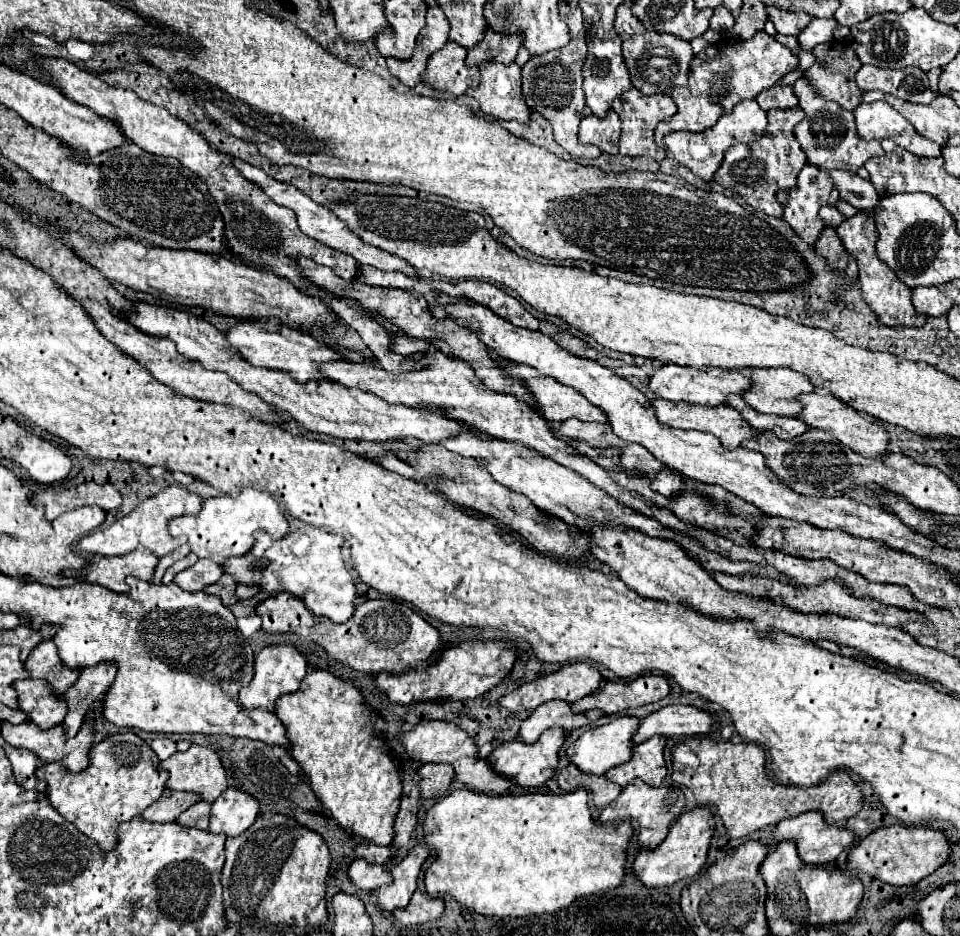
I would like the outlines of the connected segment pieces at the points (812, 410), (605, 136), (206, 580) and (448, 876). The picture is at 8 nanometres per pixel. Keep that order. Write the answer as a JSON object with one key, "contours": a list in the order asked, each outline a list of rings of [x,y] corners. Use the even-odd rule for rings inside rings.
{"contours":[[[[802,394],[800,402],[804,404],[804,410],[802,410],[800,418],[806,424],[810,424],[812,428],[820,428],[820,430],[830,432],[834,438],[838,438],[844,446],[850,446],[854,452],[876,456],[876,458],[888,454],[890,434],[872,416],[866,416],[864,412],[858,412],[850,404],[846,404],[840,398],[830,396],[830,394],[826,394],[826,396],[824,394]]],[[[614,110],[606,112],[604,118],[594,114],[584,116],[580,122],[578,138],[582,144],[594,144],[606,154],[618,154],[618,140],[620,140],[620,120]]],[[[198,560],[194,566],[176,574],[174,582],[188,592],[200,592],[206,586],[218,582],[222,574],[222,566],[218,566],[214,560]]],[[[466,788],[464,790],[452,790],[450,796],[442,798],[438,804],[434,804],[434,808],[428,810],[428,816],[424,820],[424,842],[428,844],[428,848],[438,852],[438,858],[426,870],[426,876],[424,876],[426,892],[432,898],[440,898],[440,896],[448,894],[472,912],[478,912],[478,914],[484,914],[484,916],[498,916],[498,918],[522,918],[522,916],[538,916],[538,914],[550,914],[550,912],[566,910],[582,896],[592,896],[592,894],[600,894],[604,890],[614,890],[622,884],[624,868],[626,868],[626,848],[628,848],[632,834],[634,834],[634,826],[630,822],[614,822],[614,824],[606,824],[606,826],[594,824],[592,814],[588,810],[588,792],[584,788],[580,788],[576,792],[558,794],[558,796],[546,796],[546,794],[536,794],[536,796],[532,796],[532,794],[526,794],[526,796],[508,796],[508,794],[506,796],[486,796],[486,794],[466,790]]]]}

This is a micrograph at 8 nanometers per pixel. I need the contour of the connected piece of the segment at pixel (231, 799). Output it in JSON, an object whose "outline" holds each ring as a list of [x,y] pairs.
{"outline":[[[228,788],[212,802],[210,832],[238,836],[254,824],[258,814],[260,806],[256,798],[238,788]]]}

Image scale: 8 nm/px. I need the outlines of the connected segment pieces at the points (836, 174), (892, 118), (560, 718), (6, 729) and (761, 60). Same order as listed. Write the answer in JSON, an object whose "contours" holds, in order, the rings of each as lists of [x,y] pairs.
{"contours":[[[[832,170],[830,174],[834,180],[834,186],[840,192],[840,198],[848,200],[858,210],[868,210],[878,204],[880,196],[876,188],[870,184],[870,180],[862,180],[860,176],[844,170]]],[[[888,102],[860,104],[858,108],[854,108],[854,116],[862,140],[888,138],[904,150],[926,158],[942,154],[942,146],[918,136],[914,126],[908,120],[904,120]]],[[[554,700],[550,704],[542,704],[538,706],[524,722],[520,728],[520,738],[524,742],[536,742],[540,738],[540,734],[552,726],[560,726],[566,732],[576,730],[580,726],[586,726],[590,722],[596,722],[598,718],[602,718],[604,712],[602,710],[588,710],[582,714],[574,714],[570,710],[570,704],[566,704],[564,700]]],[[[86,718],[80,732],[74,738],[66,738],[64,726],[54,726],[50,730],[40,730],[34,722],[26,722],[26,724],[18,724],[18,726],[14,726],[10,722],[2,722],[2,738],[16,748],[26,748],[26,750],[34,752],[44,762],[60,762],[66,768],[70,768],[70,772],[82,772],[90,764],[90,754],[88,752],[94,744],[94,722],[90,718]]],[[[764,30],[756,32],[750,40],[726,38],[716,44],[710,44],[706,50],[694,56],[690,64],[688,84],[678,86],[670,92],[672,100],[678,106],[678,112],[656,126],[656,144],[664,146],[664,136],[672,130],[690,130],[698,132],[710,128],[718,122],[722,114],[728,114],[738,102],[756,98],[762,88],[774,86],[782,76],[792,72],[798,66],[798,56],[768,36]]]]}

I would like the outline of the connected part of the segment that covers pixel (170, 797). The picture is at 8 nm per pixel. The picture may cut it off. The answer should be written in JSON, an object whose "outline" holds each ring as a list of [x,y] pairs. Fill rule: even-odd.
{"outline":[[[166,790],[160,800],[156,800],[152,806],[146,808],[142,818],[150,822],[174,822],[184,810],[188,810],[192,804],[200,802],[202,798],[194,792],[176,792],[176,790]]]}

